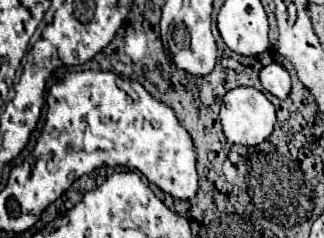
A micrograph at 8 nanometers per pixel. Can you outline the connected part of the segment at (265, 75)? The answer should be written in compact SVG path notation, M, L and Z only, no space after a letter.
M269 64L261 70L259 80L267 92L271 92L277 98L287 98L291 92L291 76L281 64Z

